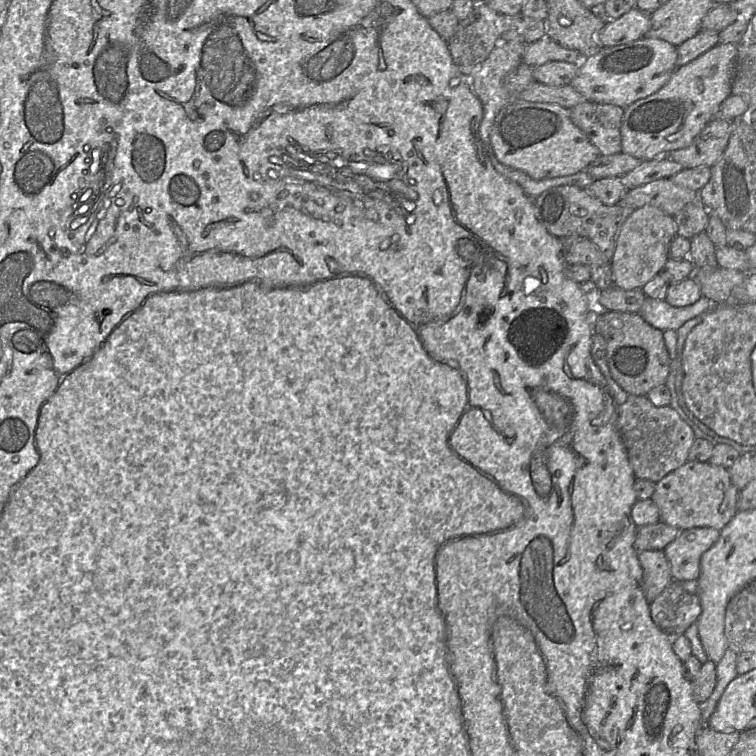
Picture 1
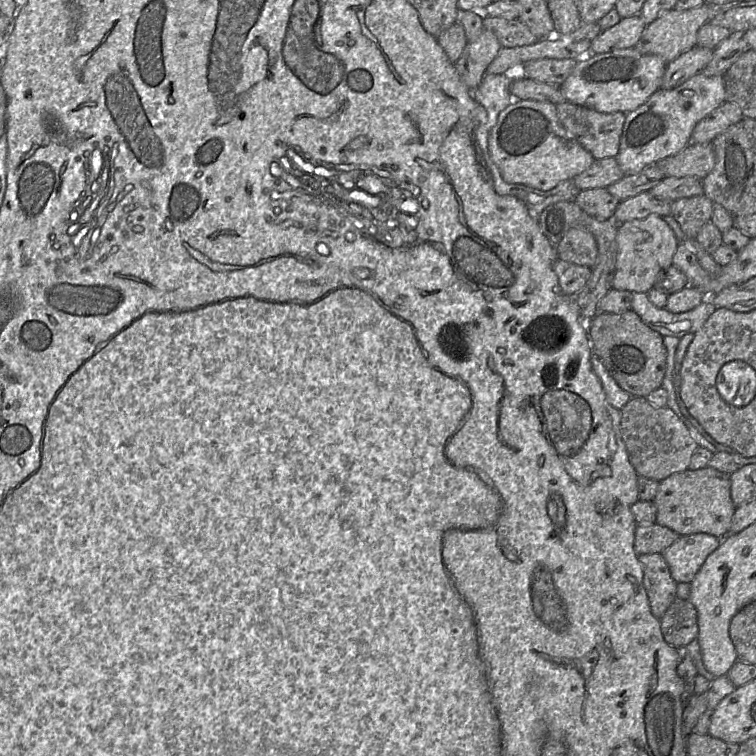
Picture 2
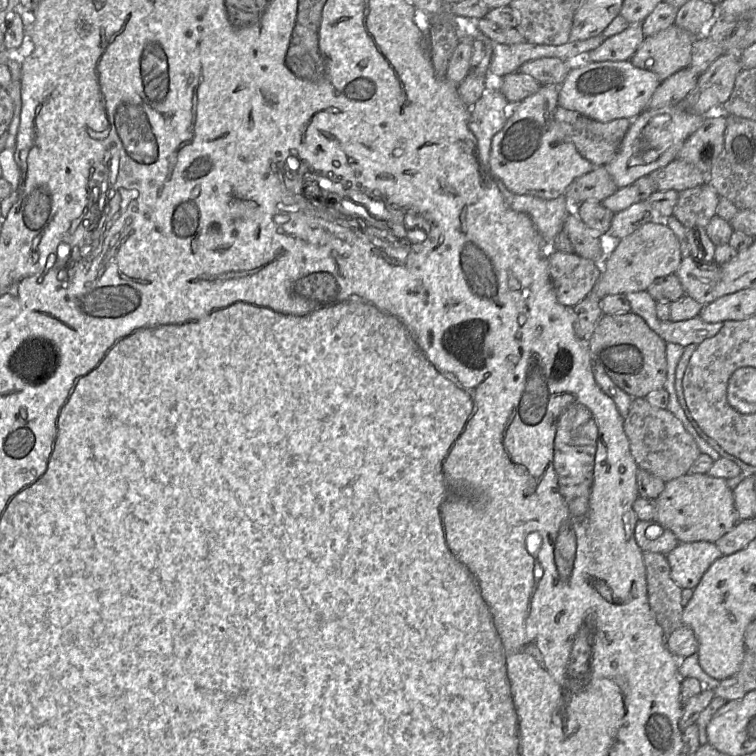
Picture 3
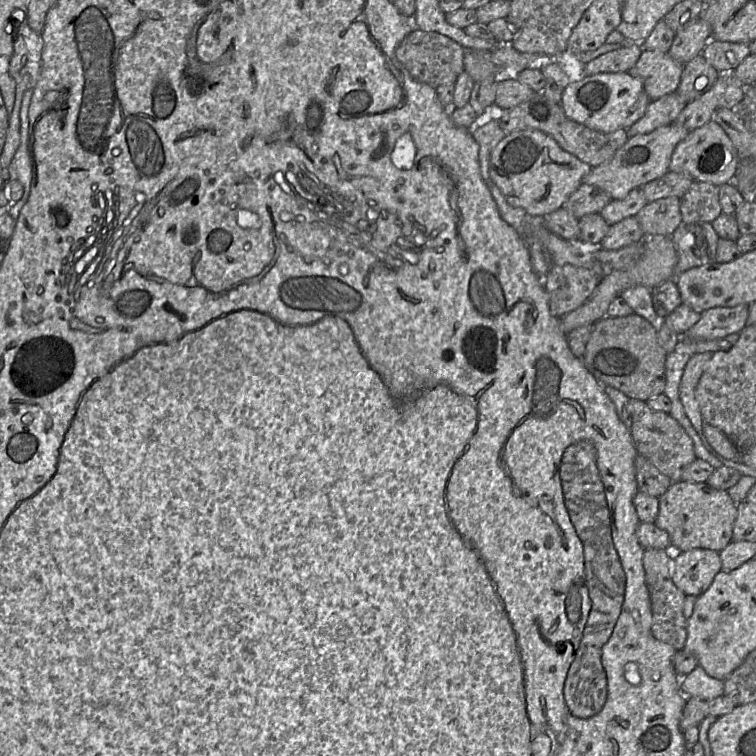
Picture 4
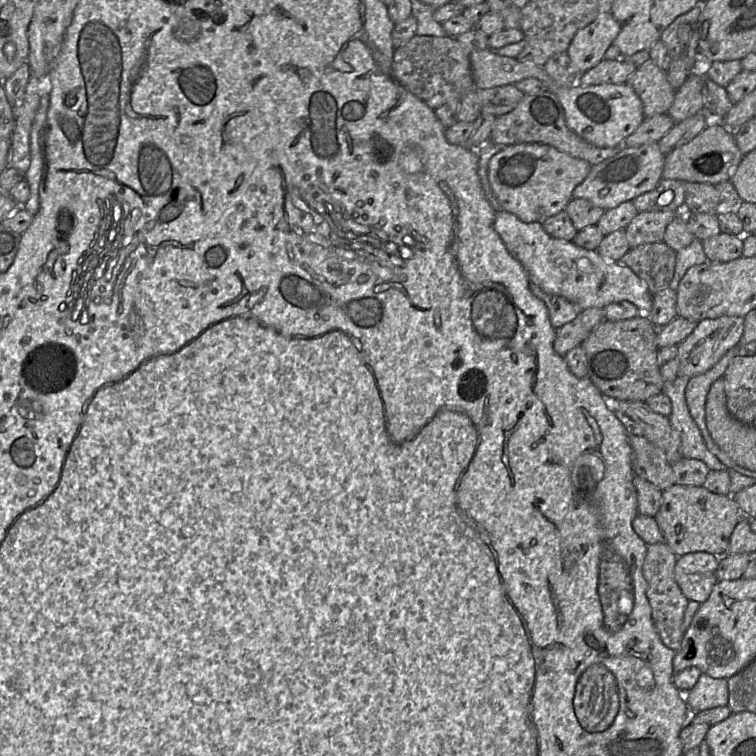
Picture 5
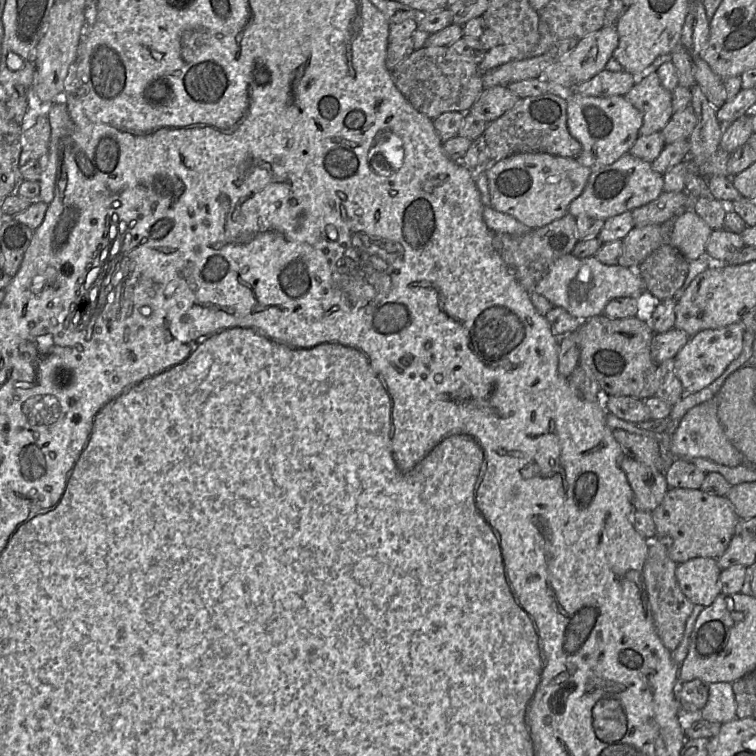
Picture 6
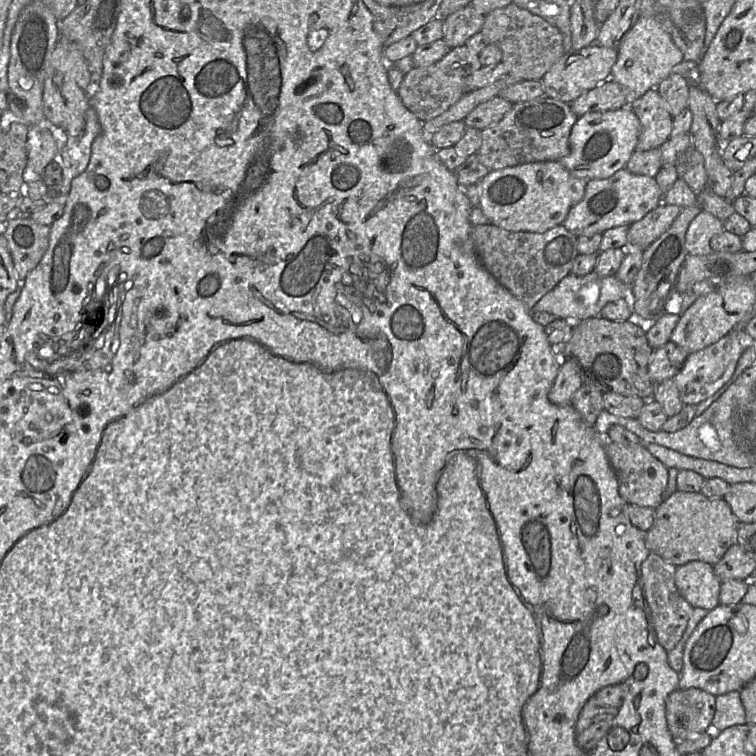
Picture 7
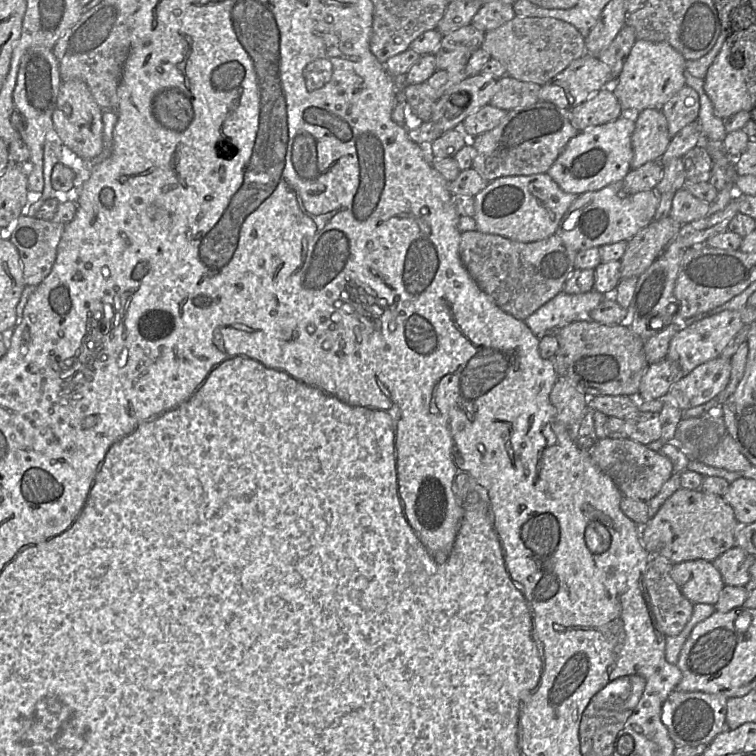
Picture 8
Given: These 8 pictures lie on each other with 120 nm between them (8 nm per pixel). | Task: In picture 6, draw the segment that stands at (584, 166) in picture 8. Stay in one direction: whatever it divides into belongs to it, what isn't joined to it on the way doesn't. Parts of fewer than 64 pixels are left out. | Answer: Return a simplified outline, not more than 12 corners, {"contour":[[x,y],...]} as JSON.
{"contour":[[624,96],[566,101],[568,130],[591,170],[614,163],[643,116]]}

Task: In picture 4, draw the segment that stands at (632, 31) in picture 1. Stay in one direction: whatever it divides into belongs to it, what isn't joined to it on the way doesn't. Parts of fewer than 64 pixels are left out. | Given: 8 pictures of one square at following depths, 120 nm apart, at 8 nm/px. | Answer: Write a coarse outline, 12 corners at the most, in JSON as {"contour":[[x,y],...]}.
{"contour":[[642,44],[607,52],[585,65],[586,76],[629,72]]}

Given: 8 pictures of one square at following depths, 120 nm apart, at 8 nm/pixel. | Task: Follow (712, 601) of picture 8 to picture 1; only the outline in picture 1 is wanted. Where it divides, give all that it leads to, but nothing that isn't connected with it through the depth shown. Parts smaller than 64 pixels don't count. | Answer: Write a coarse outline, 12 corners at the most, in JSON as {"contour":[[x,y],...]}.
{"contour":[[714,528],[680,530],[663,550],[673,580],[697,580]]}

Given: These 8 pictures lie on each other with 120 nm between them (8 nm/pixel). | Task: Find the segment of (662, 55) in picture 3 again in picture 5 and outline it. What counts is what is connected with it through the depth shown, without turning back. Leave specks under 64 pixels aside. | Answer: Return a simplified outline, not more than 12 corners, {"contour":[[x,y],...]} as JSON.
{"contour":[[650,58],[626,83],[644,118],[667,113],[676,91]]}

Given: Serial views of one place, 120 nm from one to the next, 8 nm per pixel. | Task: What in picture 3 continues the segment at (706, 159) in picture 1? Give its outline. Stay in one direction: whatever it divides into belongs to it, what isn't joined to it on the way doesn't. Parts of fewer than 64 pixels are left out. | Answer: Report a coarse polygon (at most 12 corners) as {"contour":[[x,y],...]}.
{"contour":[[674,159],[647,175],[656,191],[708,183],[694,165]]}

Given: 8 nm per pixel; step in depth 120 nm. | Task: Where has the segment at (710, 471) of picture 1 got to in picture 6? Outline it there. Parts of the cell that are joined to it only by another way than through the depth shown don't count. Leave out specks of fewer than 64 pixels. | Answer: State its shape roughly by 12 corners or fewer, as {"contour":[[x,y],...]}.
{"contour":[[670,488],[651,513],[677,564],[718,559],[739,531],[728,498]]}

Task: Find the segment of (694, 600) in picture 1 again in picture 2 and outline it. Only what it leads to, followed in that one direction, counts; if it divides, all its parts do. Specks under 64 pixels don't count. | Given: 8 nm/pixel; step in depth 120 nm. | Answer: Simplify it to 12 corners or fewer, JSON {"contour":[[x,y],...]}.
{"contour":[[675,598],[659,621],[681,652],[698,638],[697,611]]}

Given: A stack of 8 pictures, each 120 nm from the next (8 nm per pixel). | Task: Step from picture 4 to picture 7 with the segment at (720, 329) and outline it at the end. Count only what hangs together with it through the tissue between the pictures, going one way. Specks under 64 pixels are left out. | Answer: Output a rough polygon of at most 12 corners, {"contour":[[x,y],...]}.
{"contour":[[745,331],[687,355],[673,378],[685,405],[714,395],[733,375]]}

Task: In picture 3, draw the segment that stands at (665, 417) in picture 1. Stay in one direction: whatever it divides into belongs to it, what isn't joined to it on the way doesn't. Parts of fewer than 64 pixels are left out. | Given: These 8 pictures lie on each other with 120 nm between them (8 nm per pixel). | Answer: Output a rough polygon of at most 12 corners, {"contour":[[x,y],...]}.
{"contour":[[632,399],[623,428],[638,468],[689,473],[695,440],[667,409]]}

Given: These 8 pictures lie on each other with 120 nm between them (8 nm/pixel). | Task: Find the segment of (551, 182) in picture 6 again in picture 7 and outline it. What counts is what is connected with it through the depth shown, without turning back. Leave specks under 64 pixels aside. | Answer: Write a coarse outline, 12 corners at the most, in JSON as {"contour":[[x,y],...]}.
{"contour":[[560,161],[489,171],[490,224],[543,233],[560,225],[587,180]]}

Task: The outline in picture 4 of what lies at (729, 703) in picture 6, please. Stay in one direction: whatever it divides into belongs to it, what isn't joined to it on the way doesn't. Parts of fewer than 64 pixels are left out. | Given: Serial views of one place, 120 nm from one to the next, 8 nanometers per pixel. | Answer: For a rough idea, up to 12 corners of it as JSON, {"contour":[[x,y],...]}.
{"contour":[[700,665],[681,677],[687,698],[711,700],[724,695],[724,681]]}

